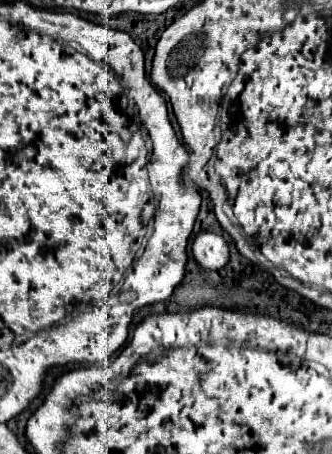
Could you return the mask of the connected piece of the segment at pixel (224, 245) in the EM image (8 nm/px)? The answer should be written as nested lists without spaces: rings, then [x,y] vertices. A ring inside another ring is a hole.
[[[201,233],[193,241],[193,257],[205,269],[221,269],[229,261],[229,243],[223,235]]]

